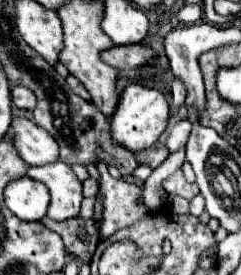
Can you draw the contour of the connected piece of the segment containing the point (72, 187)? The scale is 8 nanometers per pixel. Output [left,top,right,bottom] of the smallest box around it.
[27,160,83,220]

